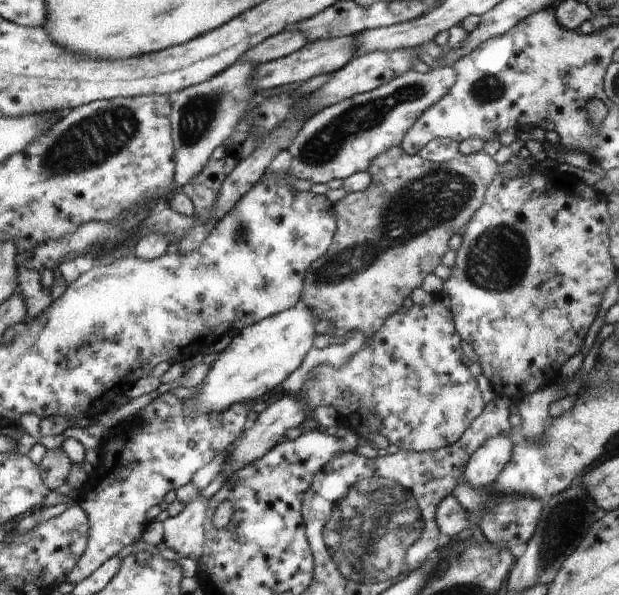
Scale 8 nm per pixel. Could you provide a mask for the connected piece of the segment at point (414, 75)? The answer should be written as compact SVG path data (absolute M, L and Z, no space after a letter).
M453 66L426 73L410 69L370 92L358 93L323 108L302 126L288 146L292 156L289 173L312 184L326 184L334 178L344 180L351 174L368 171L376 156L398 146L418 116L448 94L456 78Z

